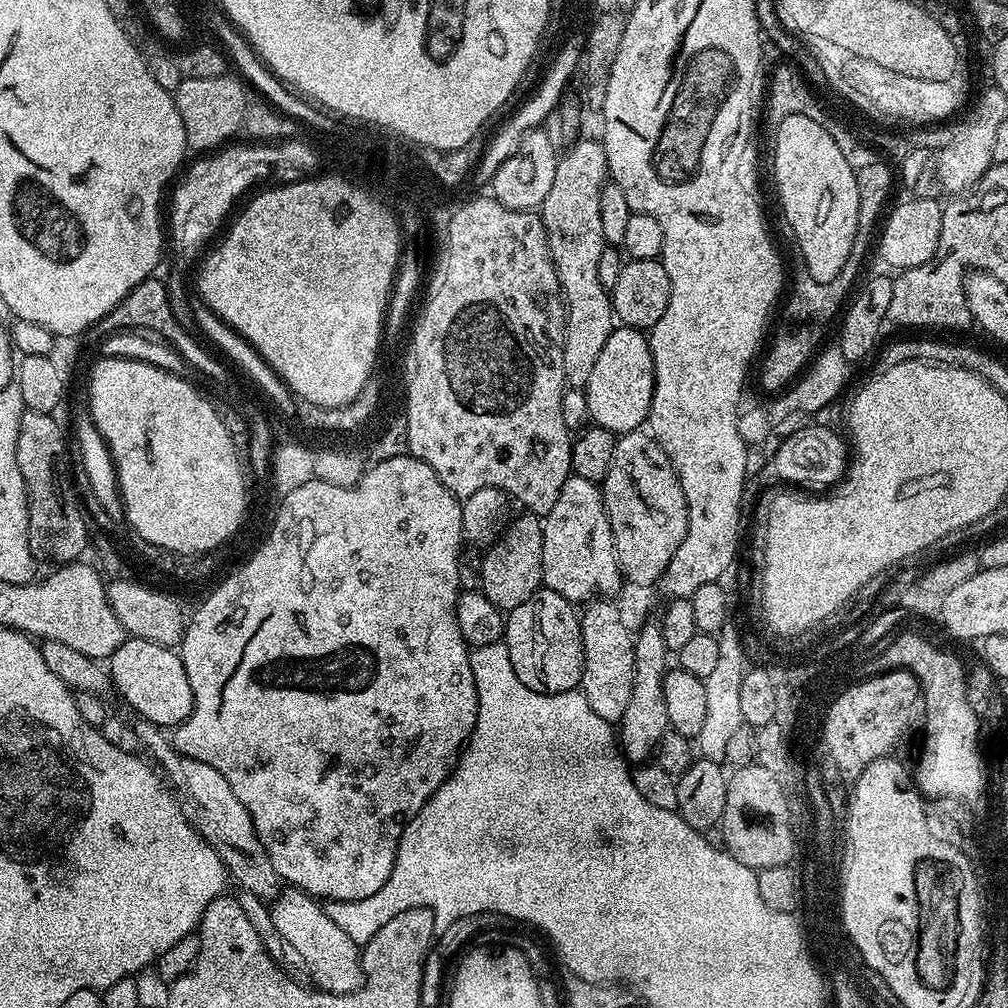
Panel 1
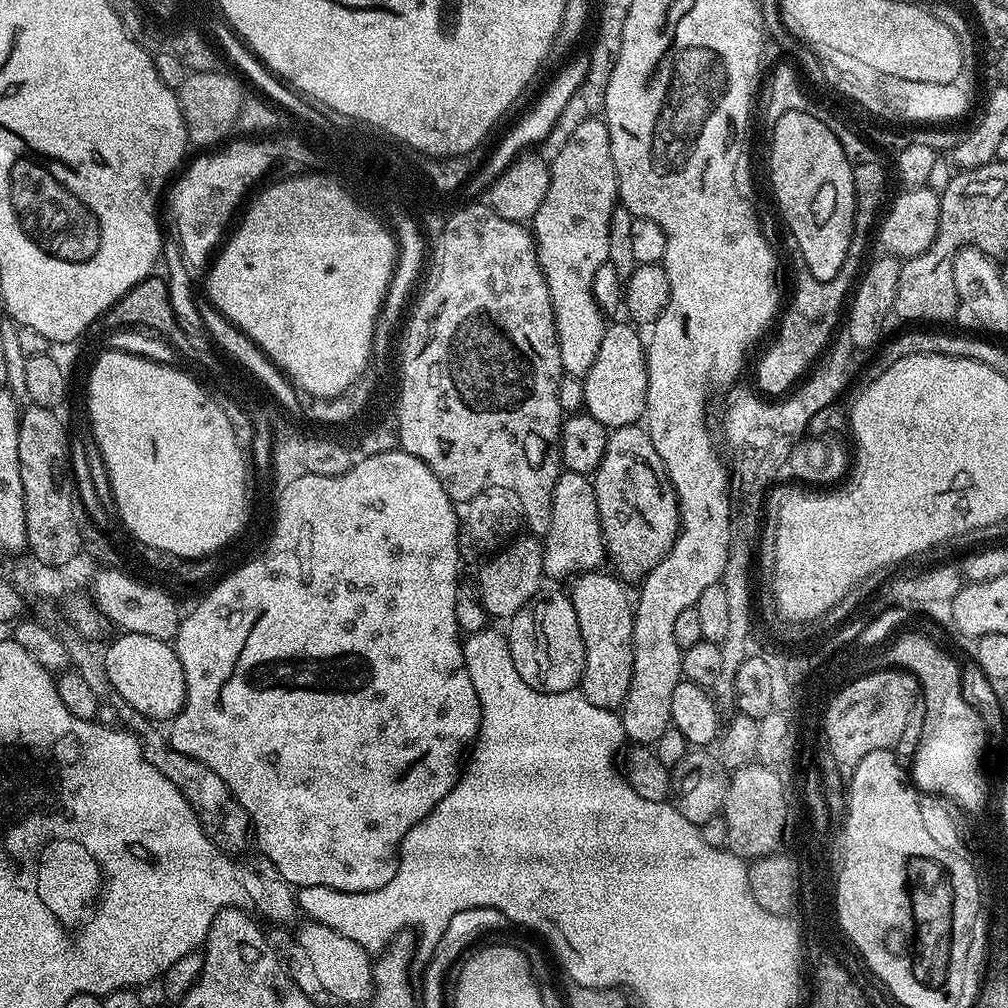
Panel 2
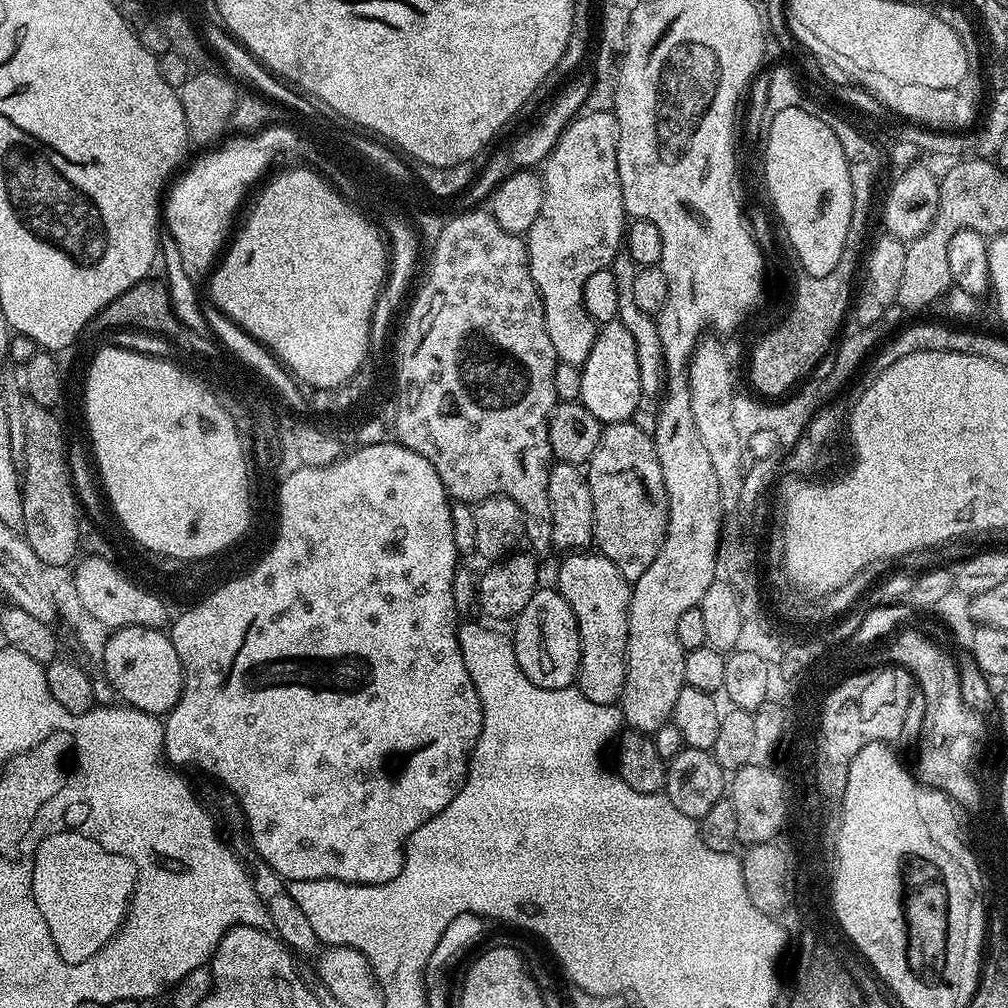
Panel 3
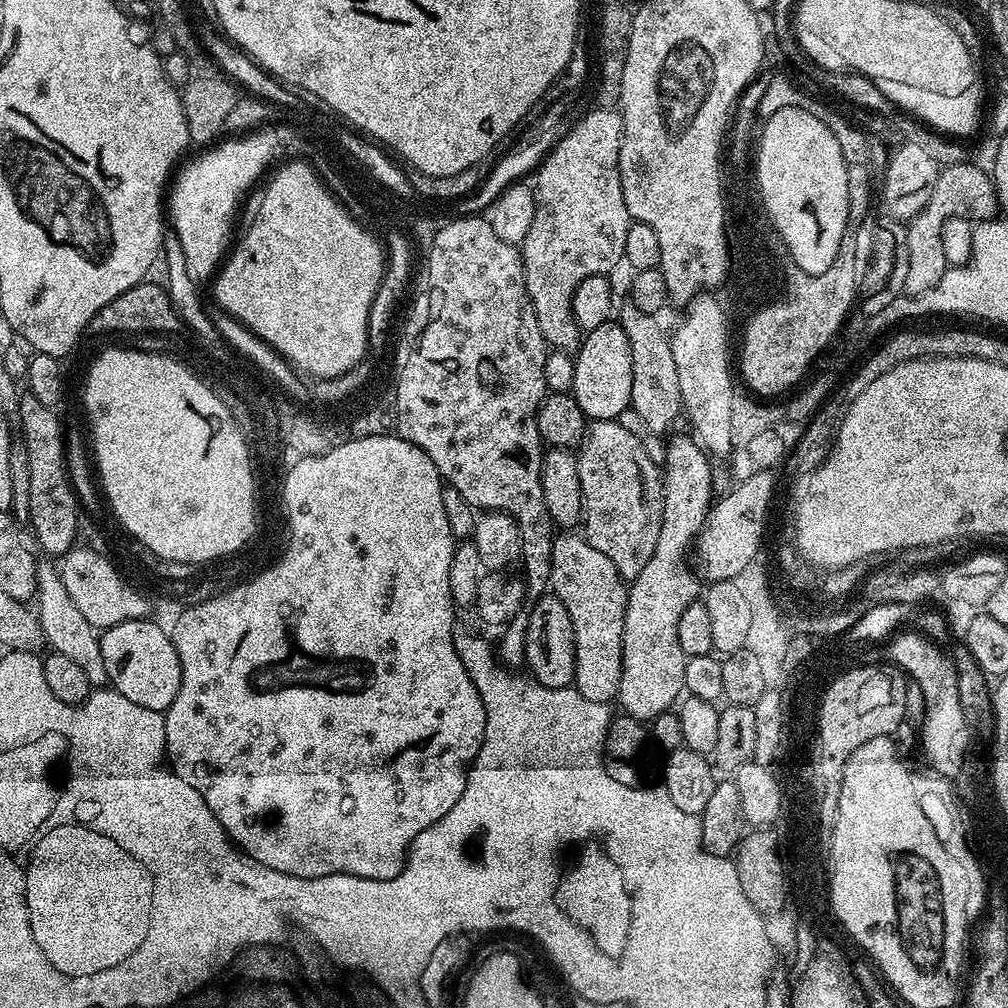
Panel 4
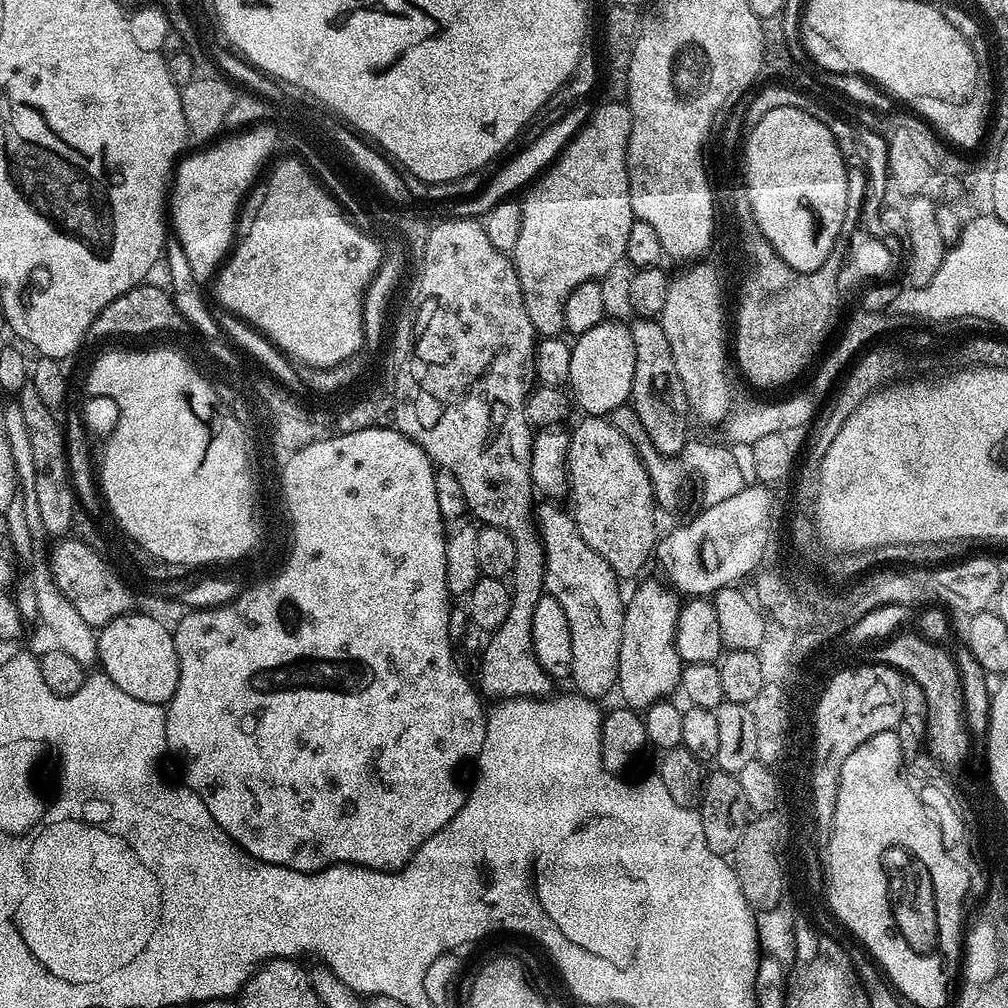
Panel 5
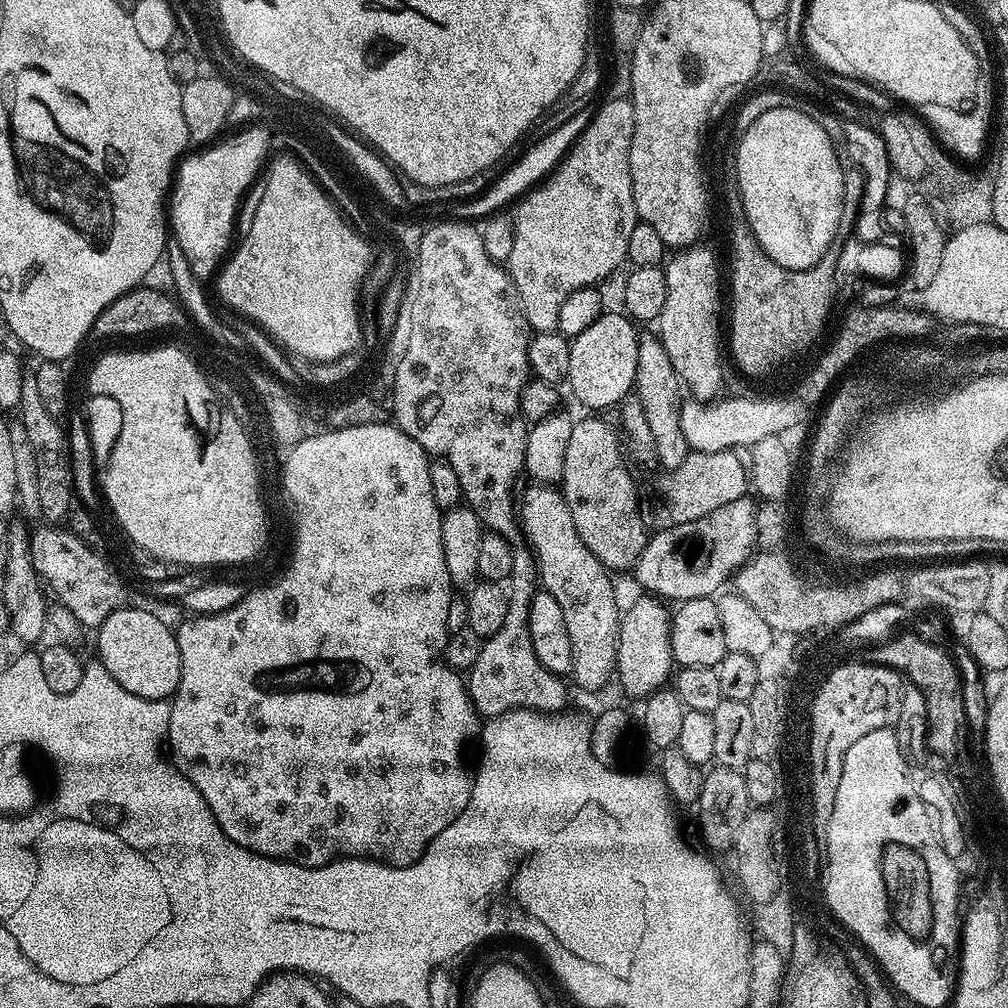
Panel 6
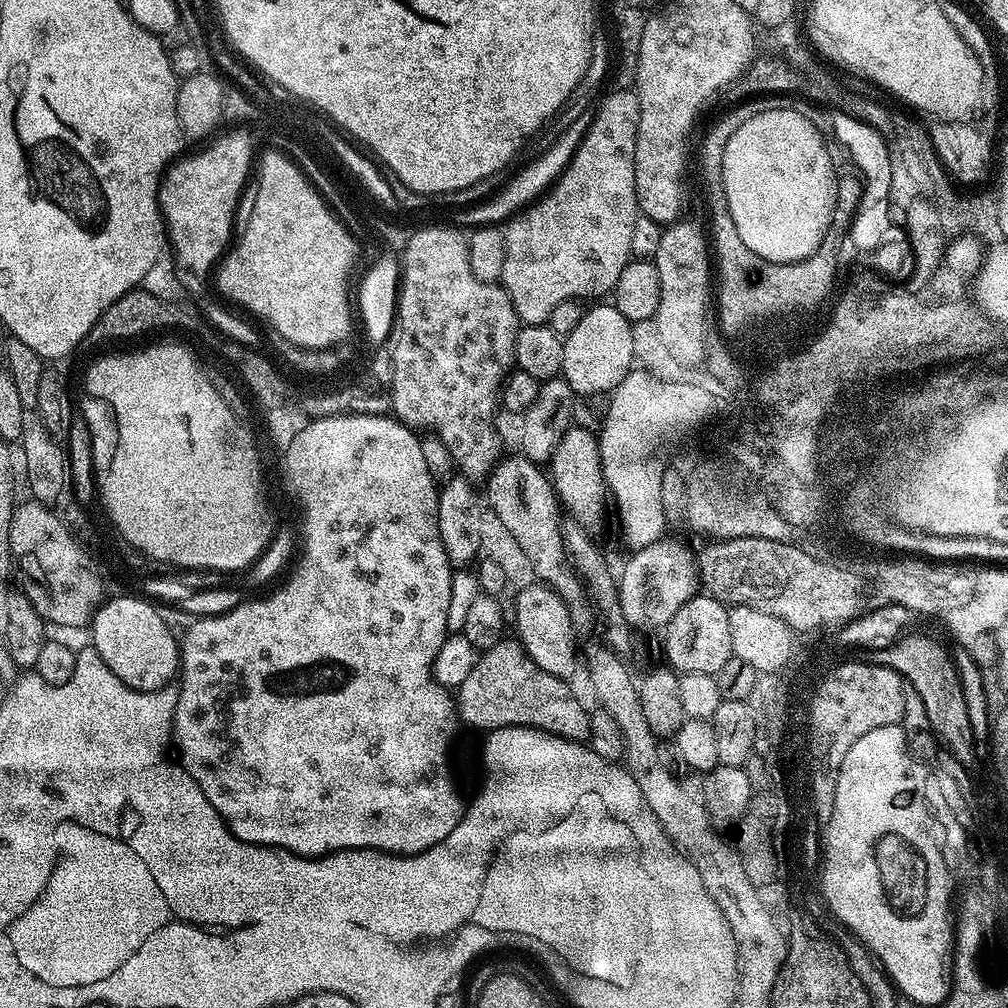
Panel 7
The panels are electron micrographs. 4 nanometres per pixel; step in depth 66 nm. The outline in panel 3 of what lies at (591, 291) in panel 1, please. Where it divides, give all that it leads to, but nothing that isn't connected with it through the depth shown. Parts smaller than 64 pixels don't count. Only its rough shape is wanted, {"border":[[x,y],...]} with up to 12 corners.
{"border":[[585,111],[542,161],[526,233],[546,334],[583,366],[583,287],[622,248],[618,122]]}

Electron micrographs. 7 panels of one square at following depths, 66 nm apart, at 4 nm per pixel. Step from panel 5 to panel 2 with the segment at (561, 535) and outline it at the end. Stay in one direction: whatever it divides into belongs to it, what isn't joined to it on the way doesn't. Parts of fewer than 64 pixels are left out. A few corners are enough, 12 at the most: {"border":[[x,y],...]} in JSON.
{"border":[[604,570],[571,581],[579,687],[619,709],[634,662],[633,601]]}

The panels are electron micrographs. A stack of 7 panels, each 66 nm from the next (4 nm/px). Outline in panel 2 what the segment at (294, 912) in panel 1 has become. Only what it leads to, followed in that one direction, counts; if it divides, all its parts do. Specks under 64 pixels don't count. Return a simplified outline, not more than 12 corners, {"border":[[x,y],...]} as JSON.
{"border":[[304,922],[306,948],[325,993],[372,999],[373,957],[338,930]]}

